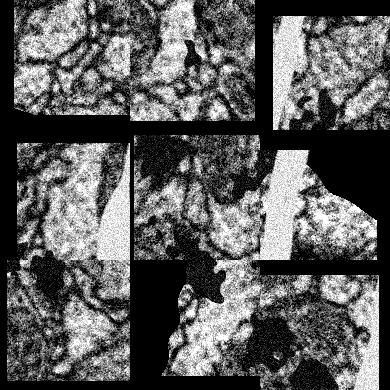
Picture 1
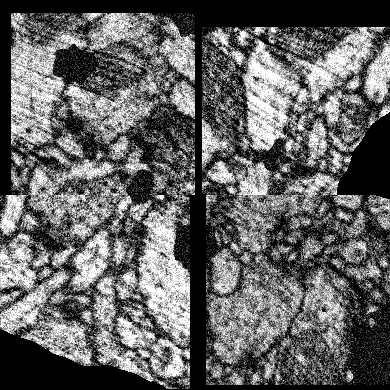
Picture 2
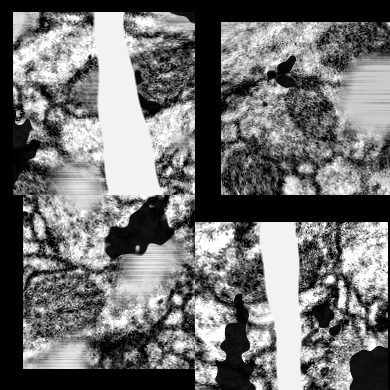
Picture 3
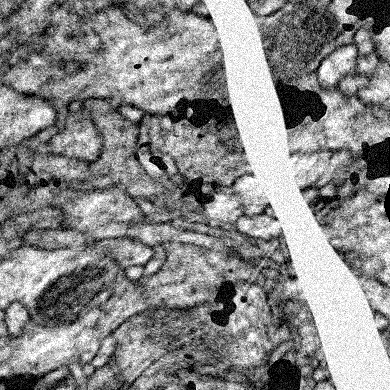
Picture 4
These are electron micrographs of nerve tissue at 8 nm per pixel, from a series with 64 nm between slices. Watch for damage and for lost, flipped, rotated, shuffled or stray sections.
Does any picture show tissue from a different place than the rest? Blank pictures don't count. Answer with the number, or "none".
none

